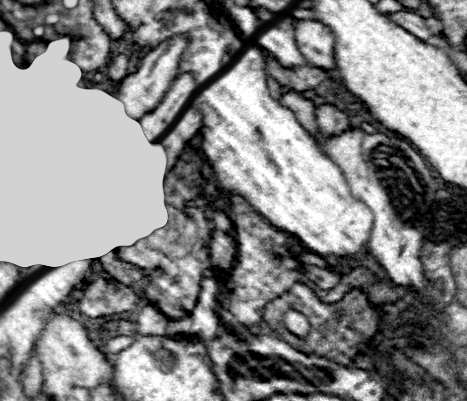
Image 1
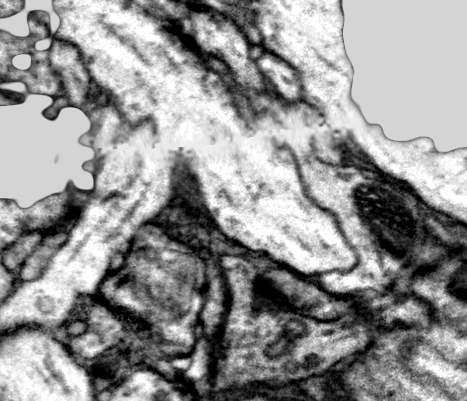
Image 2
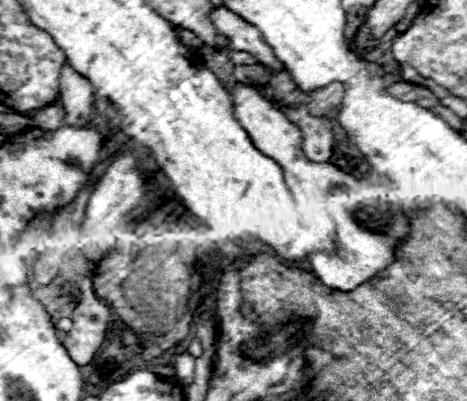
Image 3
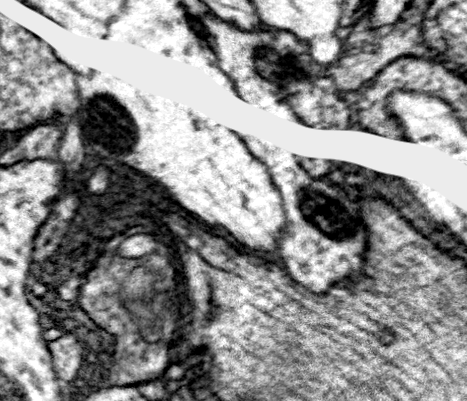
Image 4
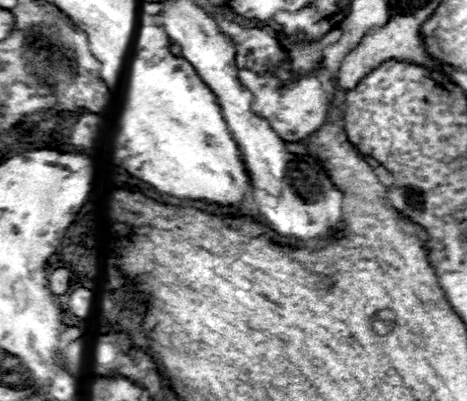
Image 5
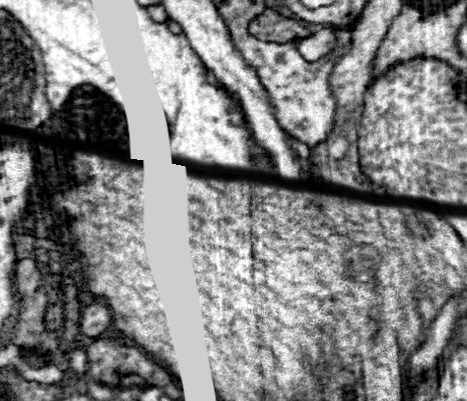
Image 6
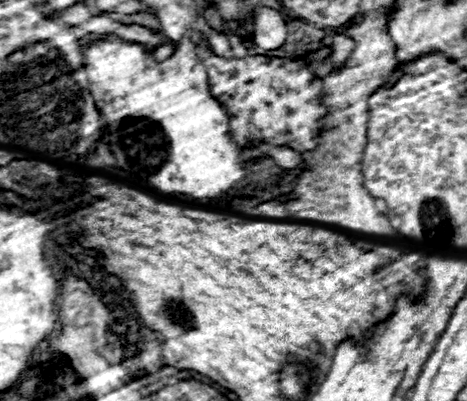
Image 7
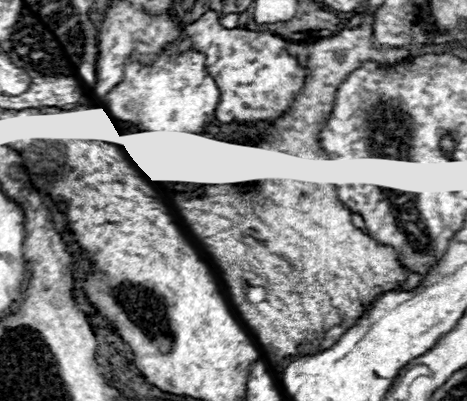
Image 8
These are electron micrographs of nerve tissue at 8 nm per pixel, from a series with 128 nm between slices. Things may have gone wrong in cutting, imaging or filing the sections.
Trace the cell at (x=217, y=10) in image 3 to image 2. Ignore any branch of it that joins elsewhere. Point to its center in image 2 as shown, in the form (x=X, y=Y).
(x=283, y=78)

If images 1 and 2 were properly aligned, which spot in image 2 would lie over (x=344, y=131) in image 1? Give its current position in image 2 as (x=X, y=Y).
(x=342, y=174)

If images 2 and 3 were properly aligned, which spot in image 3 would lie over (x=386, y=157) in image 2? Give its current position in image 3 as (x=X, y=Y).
(x=373, y=161)

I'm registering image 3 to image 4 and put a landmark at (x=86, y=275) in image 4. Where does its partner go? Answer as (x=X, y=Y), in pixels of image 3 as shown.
(x=97, y=263)

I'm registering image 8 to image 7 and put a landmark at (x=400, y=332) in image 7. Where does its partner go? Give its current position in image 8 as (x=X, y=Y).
(x=349, y=381)

